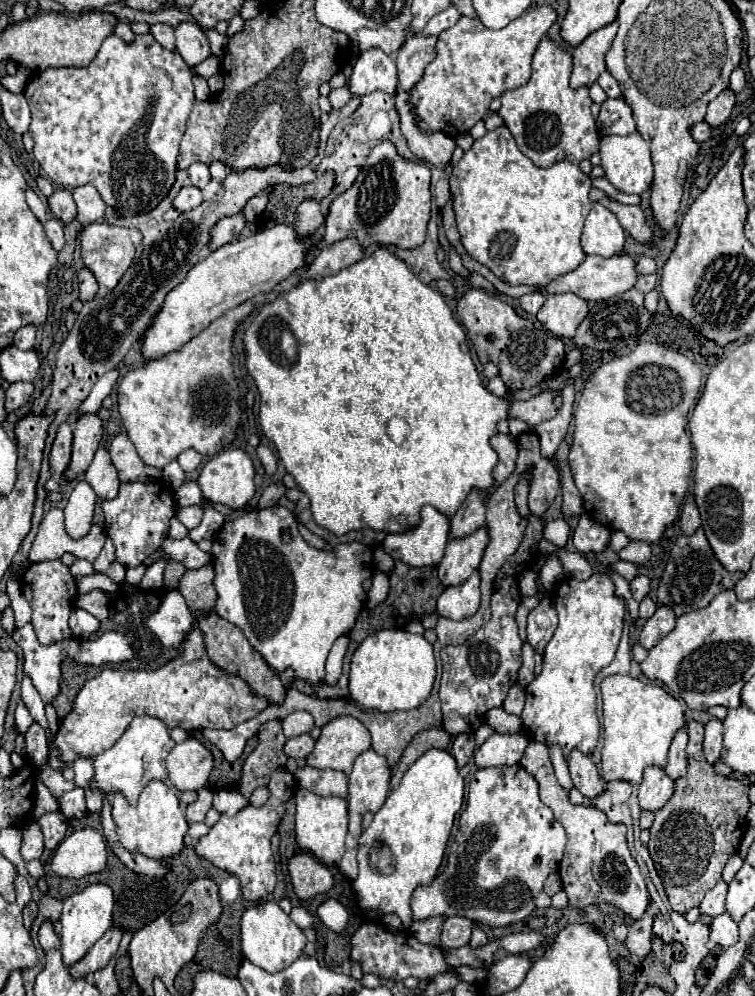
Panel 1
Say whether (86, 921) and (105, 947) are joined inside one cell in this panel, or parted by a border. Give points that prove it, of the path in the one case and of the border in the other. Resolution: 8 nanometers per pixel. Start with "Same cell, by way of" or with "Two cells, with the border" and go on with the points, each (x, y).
Two cells, with the border (69, 968), (77, 963), (77, 961), (80, 961), (112, 926)

